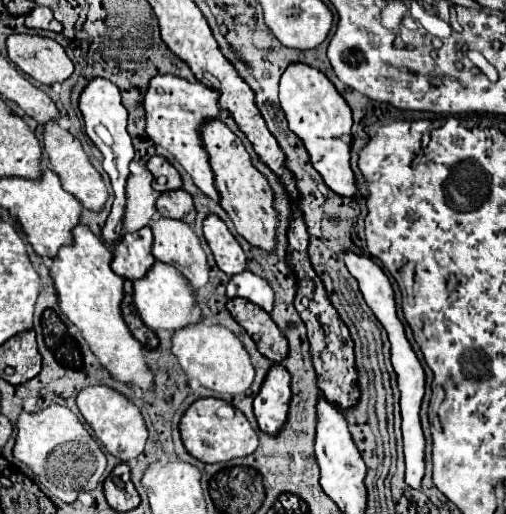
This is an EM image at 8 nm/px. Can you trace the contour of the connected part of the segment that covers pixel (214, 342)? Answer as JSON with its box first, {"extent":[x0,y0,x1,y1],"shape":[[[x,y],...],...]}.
{"extent":[171,324,255,394],"shape":[[[193,324],[189,328],[181,328],[173,334],[173,348],[171,352],[179,358],[179,364],[183,372],[189,378],[195,378],[203,388],[221,392],[221,394],[243,394],[249,390],[253,378],[255,378],[255,368],[251,364],[251,358],[241,344],[241,340],[227,328],[219,324]]]}

